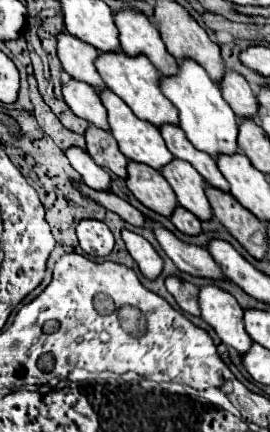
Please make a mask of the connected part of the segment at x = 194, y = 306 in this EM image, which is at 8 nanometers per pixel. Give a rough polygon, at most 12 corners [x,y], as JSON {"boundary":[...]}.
{"boundary":[[174,276],[166,280],[178,306],[200,316],[198,288]]}

